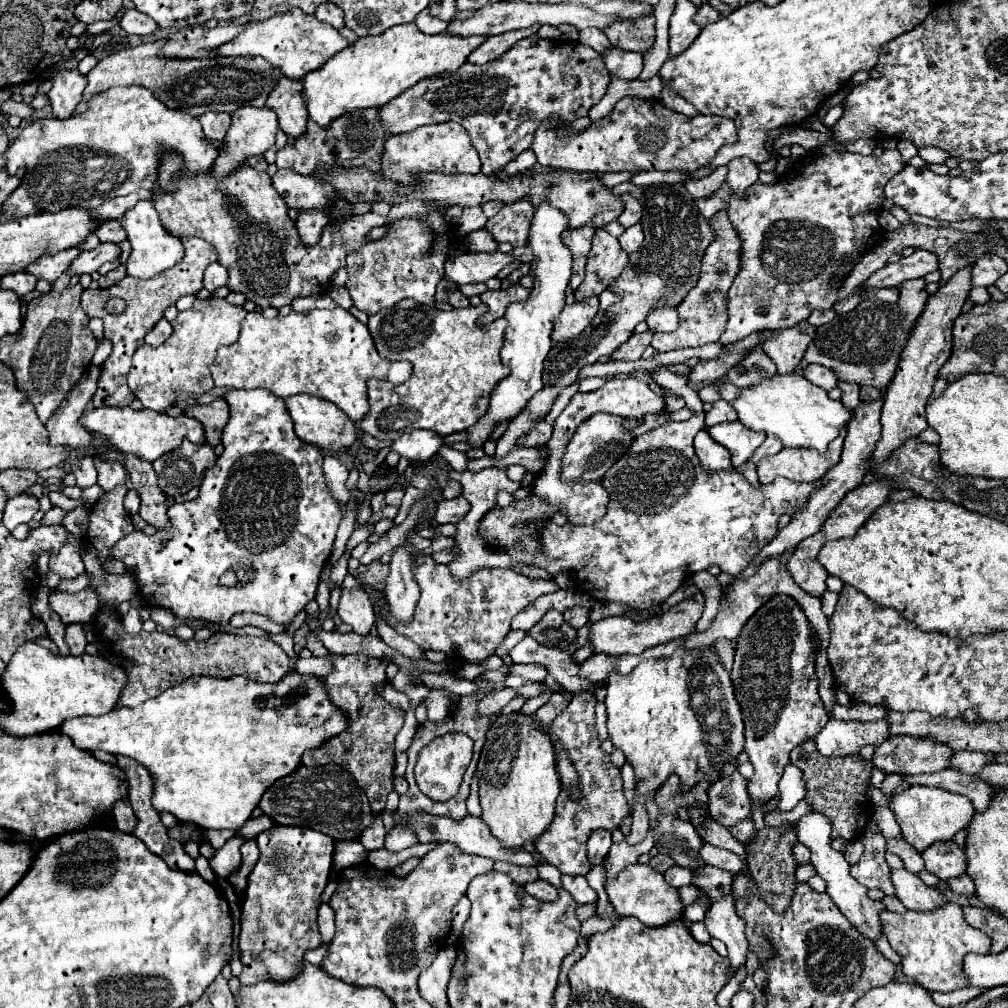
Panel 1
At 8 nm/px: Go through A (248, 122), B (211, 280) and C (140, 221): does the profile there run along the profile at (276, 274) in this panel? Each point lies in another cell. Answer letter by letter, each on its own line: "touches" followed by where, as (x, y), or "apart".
A: touches (227, 172)
B: touches (226, 270)
C: touches (164, 223)

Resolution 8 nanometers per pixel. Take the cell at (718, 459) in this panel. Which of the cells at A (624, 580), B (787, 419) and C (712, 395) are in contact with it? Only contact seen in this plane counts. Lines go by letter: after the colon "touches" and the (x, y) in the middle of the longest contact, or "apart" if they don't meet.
A: touches (699, 458)
B: apart
C: apart

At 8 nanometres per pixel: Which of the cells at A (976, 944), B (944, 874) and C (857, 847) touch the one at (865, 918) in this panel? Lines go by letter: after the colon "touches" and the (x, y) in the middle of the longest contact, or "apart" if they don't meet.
A: touches (881, 920)
B: apart
C: touches (846, 859)

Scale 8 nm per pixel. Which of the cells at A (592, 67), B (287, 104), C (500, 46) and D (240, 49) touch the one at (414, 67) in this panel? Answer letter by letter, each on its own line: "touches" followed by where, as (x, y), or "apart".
A: touches (419, 80)
B: touches (302, 100)
C: touches (475, 48)
D: touches (324, 63)

